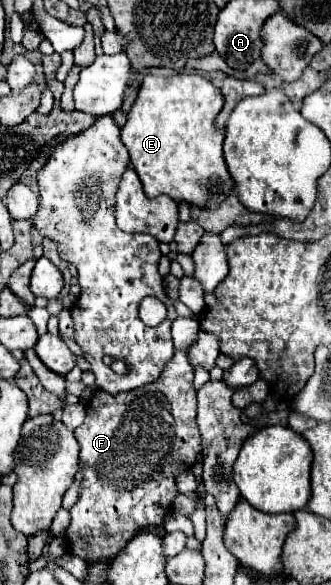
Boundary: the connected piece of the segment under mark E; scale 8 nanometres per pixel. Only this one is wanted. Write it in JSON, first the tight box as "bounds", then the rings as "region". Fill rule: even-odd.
{"bounds":[121,75,235,211],"region":[[[145,75],[139,95],[127,113],[127,123],[121,129],[121,141],[129,151],[147,197],[169,195],[177,203],[185,201],[207,211],[213,211],[213,207],[227,199],[235,183],[223,159],[223,129],[215,127],[221,107],[221,91],[203,75]]]}

